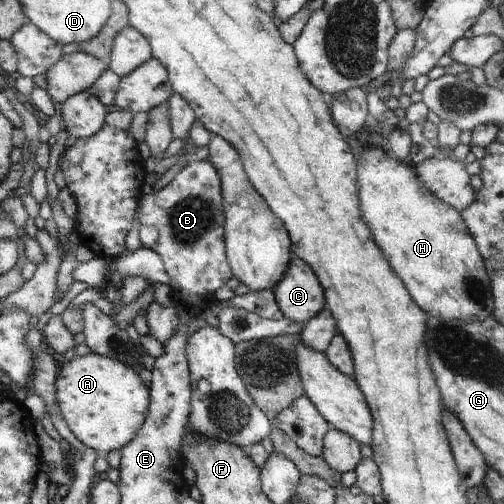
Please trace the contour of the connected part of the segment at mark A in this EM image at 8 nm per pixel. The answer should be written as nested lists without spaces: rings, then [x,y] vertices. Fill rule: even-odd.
[[[95,352],[77,356],[60,367],[55,380],[55,396],[75,436],[104,456],[130,444],[150,414],[149,386],[137,371],[121,360]]]

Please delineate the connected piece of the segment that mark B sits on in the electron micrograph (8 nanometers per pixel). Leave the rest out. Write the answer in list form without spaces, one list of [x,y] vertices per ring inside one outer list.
[[[190,160],[166,187],[143,194],[138,208],[140,242],[163,258],[171,277],[172,298],[188,310],[193,296],[207,302],[213,290],[219,290],[231,278],[230,264],[223,252],[223,228],[219,224],[223,220],[223,198],[217,173],[208,160]]]

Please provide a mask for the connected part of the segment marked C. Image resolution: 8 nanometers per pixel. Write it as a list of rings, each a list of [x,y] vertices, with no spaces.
[[[291,257],[281,280],[272,287],[277,308],[284,318],[304,324],[324,307],[325,298],[317,278],[301,260]]]

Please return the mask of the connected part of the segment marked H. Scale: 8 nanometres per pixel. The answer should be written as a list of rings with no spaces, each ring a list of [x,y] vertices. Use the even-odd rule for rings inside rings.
[[[366,145],[355,160],[355,184],[359,188],[359,212],[361,220],[371,232],[375,246],[381,250],[383,258],[403,282],[411,300],[429,316],[441,320],[485,320],[492,316],[493,298],[491,298],[490,280],[488,279],[483,259],[473,242],[460,213],[447,204],[437,200],[429,190],[421,186],[415,176],[414,165],[399,162],[379,147]]]

